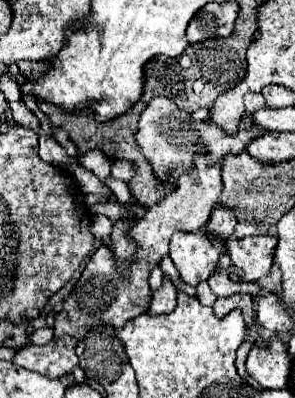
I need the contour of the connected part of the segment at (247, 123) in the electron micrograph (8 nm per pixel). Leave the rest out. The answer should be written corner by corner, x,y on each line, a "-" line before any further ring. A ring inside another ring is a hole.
247,93
245,95
245,119
243,119
243,127
253,127
253,113
265,107
265,99
261,97
261,93

